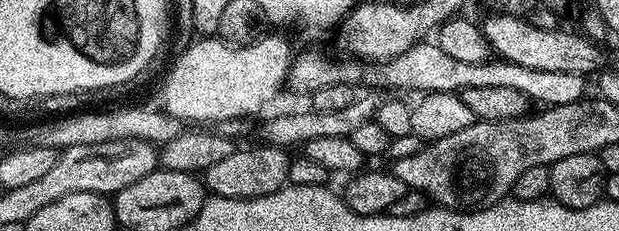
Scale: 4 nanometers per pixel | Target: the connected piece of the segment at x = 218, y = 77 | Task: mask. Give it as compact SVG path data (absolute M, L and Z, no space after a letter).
M272 33L265 34L263 39L259 39L256 43L251 43L249 47L232 46L224 42L219 37L200 37L195 40L197 43L192 43L180 56L176 59L176 64L168 71L168 80L164 83L164 107L163 110L167 112L171 118L177 121L183 121L188 125L216 125L212 123L224 123L227 119L240 119L243 115L256 115L272 98L276 95L276 90L281 86L285 86L288 78L288 68L292 66L292 60L294 58L293 52L288 52L288 47L279 39L278 36L272 35Z

